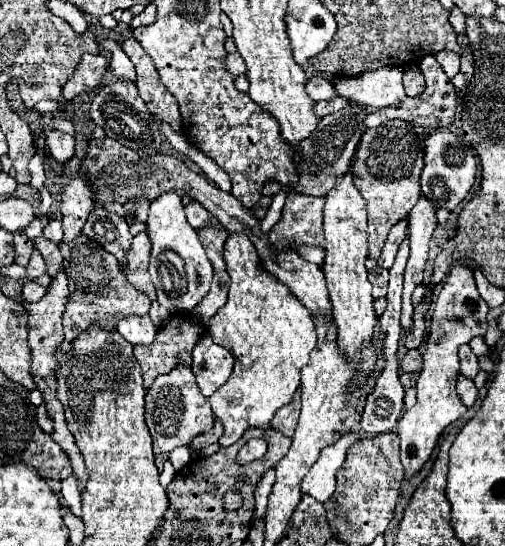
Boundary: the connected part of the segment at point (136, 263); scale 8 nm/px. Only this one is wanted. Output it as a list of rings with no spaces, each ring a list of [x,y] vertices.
[[[143,231],[131,241],[131,249],[127,251],[127,257],[125,257],[127,265],[123,267],[123,275],[129,285],[133,285],[137,291],[145,293],[151,301],[155,301],[155,287],[147,271],[149,255],[151,255],[151,245],[149,245],[149,237],[145,237],[145,231]]]

